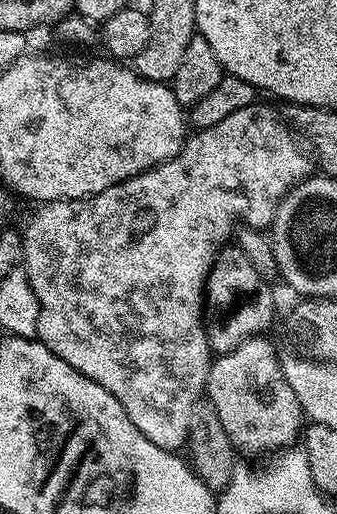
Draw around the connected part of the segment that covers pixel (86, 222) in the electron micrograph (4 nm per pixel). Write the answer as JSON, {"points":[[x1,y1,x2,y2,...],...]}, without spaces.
{"points":[[254,102,241,110,229,114,216,125,198,129,193,135,188,135,183,142,183,149,171,160,150,168,147,172,137,174,120,184,109,186,109,190,101,190,101,194,86,196,83,200,48,200,31,216,27,229,22,229,23,253,25,254,25,270,29,278,29,286,39,303,39,317,37,318,37,338,57,358,61,358,73,370,85,374,93,382,105,386,117,402,129,414,133,426,149,438,157,446,170,452,182,449,187,443,187,431,191,415,195,412,195,405,200,403,201,397,207,391,207,379,211,369,213,353,207,341,205,327,205,289,207,276,215,265,219,251,232,239,237,228,235,219,240,216,242,223,260,230,270,229,271,219,281,202,281,198,289,189,306,180,313,172,313,160,306,147,295,145,296,133,286,123,279,121,279,116,267,104]]}

